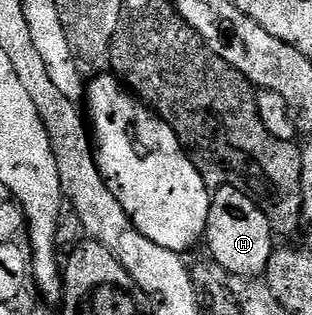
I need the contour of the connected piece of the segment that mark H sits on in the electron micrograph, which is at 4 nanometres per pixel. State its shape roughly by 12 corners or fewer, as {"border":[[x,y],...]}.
{"border":[[212,194],[211,261],[243,278],[270,264],[274,231],[259,202]]}

